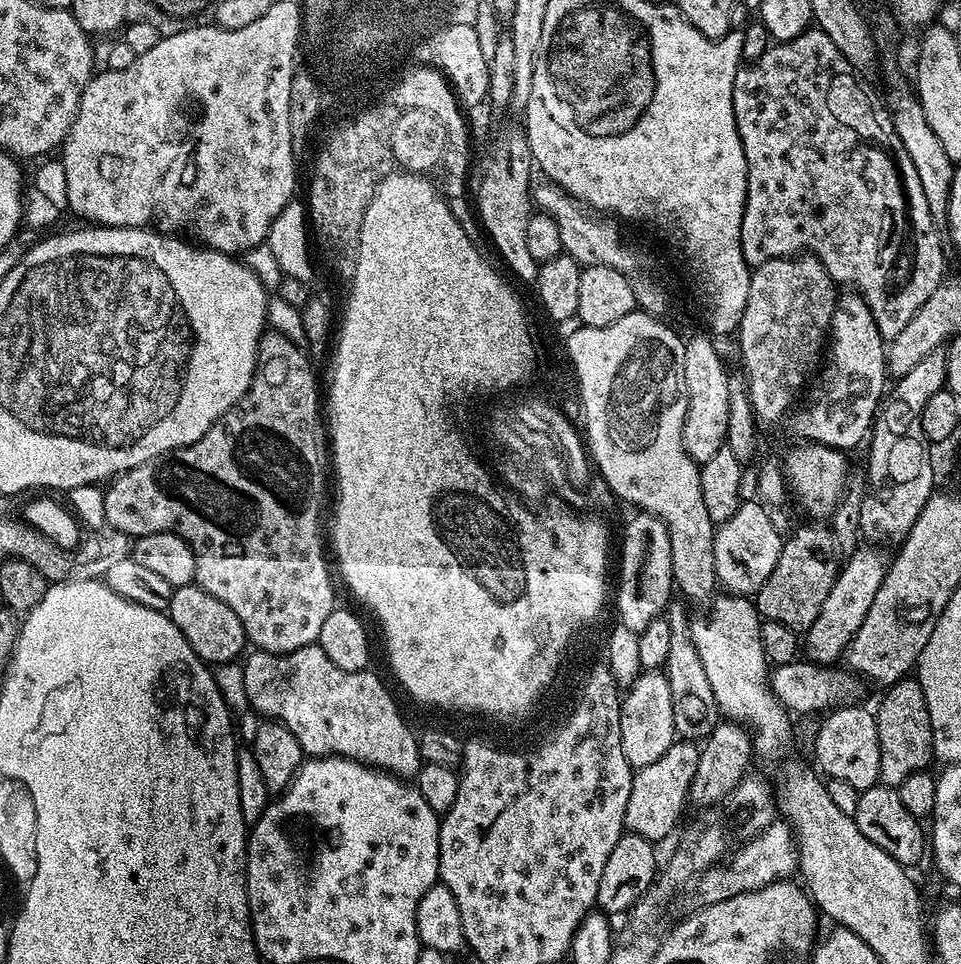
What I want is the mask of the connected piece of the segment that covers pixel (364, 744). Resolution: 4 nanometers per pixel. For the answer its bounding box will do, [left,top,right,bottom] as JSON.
[242,643,422,778]

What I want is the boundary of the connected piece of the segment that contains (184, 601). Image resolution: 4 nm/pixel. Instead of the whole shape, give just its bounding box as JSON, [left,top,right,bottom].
[167,582,246,666]

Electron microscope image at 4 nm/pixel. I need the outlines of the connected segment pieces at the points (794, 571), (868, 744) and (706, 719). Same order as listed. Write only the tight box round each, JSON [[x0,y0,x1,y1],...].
[[754,522,838,634],[814,706,880,790],[662,602,722,742]]

